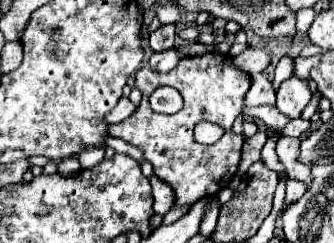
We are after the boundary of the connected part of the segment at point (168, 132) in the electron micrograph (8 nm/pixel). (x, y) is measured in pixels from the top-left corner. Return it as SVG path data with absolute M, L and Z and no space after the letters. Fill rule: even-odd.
M207 52L203 56L183 58L177 68L169 74L157 74L149 66L139 68L135 74L135 86L143 92L143 100L137 110L123 122L111 124L109 134L129 142L143 150L145 158L153 164L153 172L175 192L175 206L189 206L201 198L215 196L219 190L227 188L227 182L237 174L243 136L231 132L235 118L243 112L243 98L251 86L249 74L231 66L227 54ZM157 86L173 86L183 96L183 108L173 114L157 114L149 106L149 96ZM199 122L215 122L225 134L213 146L197 144L193 138L193 128Z

